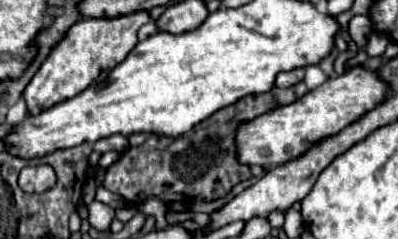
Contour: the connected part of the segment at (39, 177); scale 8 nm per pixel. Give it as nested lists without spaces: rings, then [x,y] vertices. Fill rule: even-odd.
[[[26,166],[20,172],[18,184],[24,192],[44,192],[54,186],[56,174],[50,166]]]

